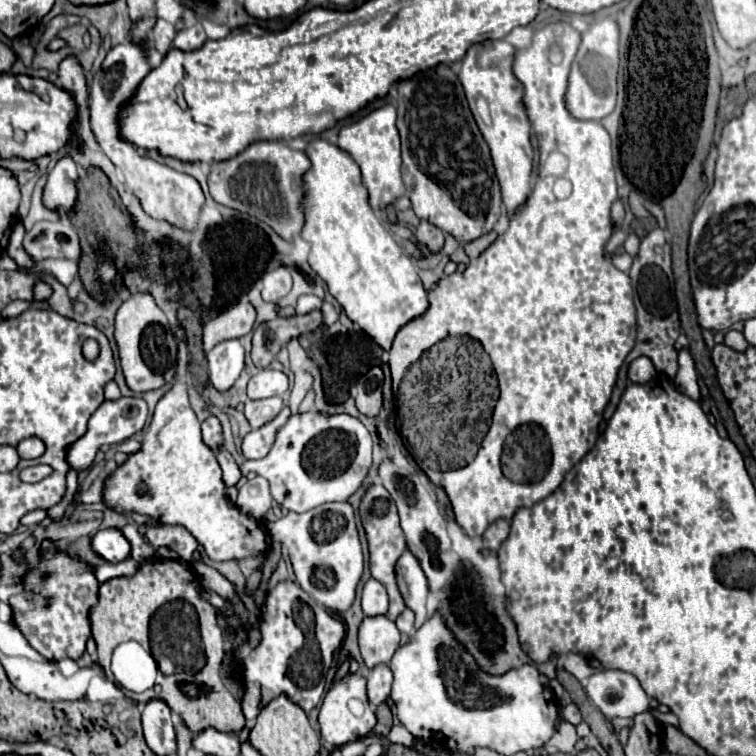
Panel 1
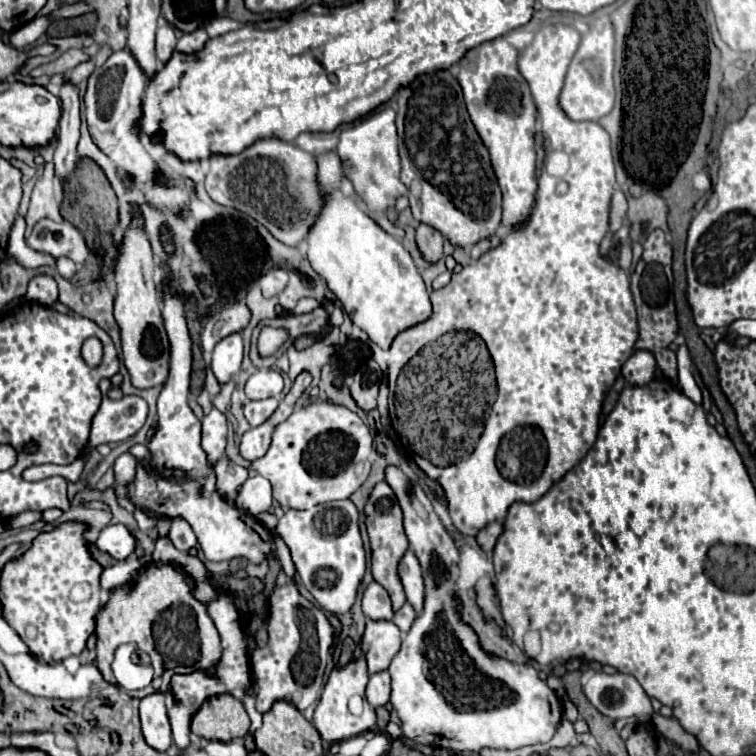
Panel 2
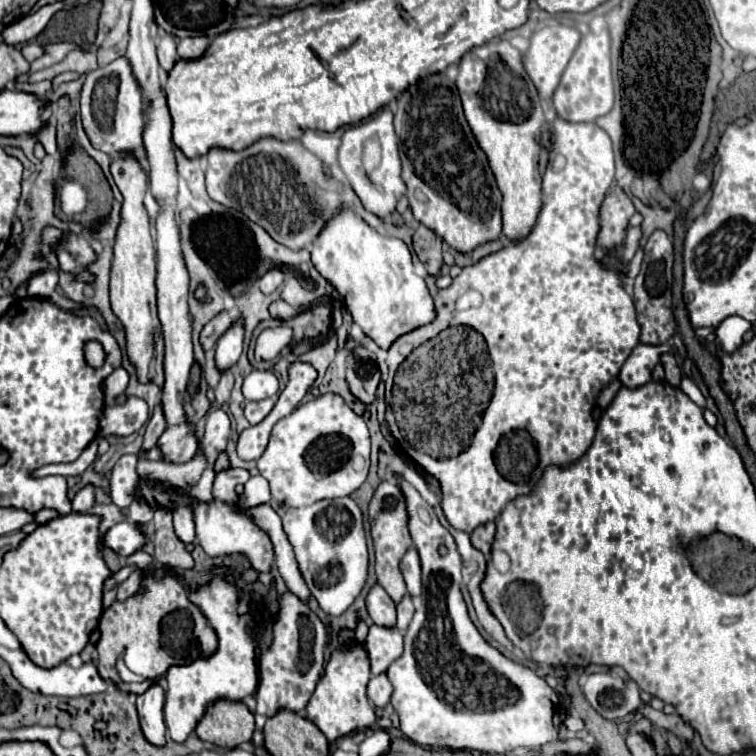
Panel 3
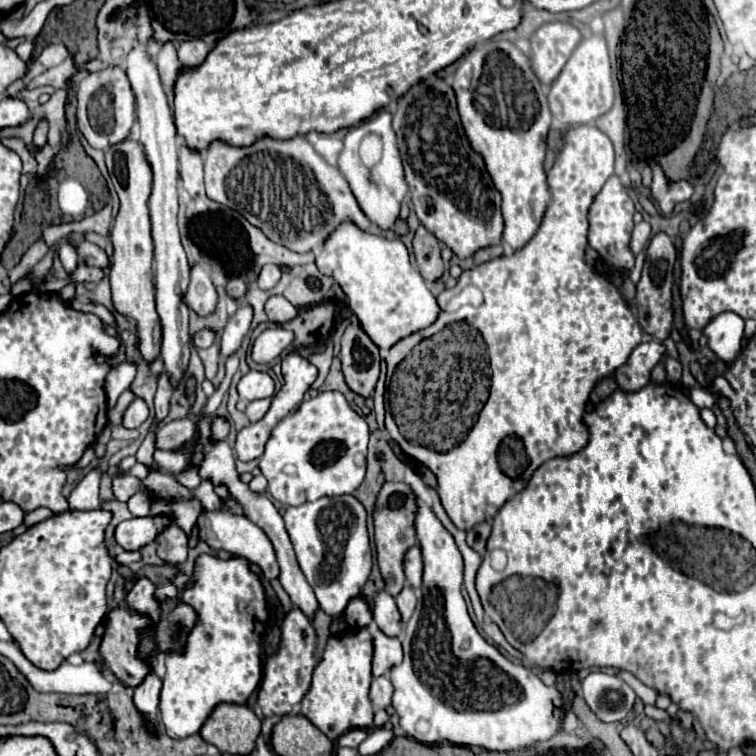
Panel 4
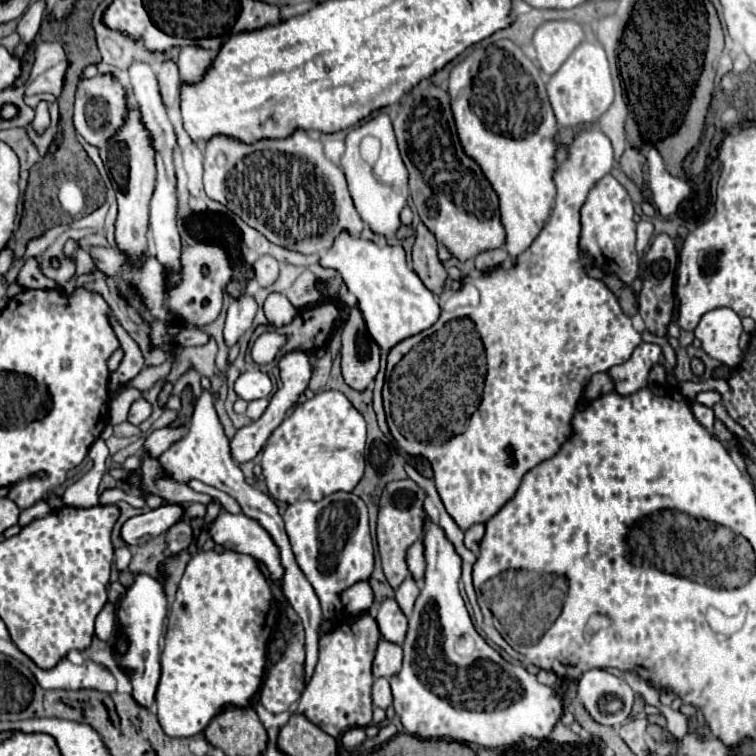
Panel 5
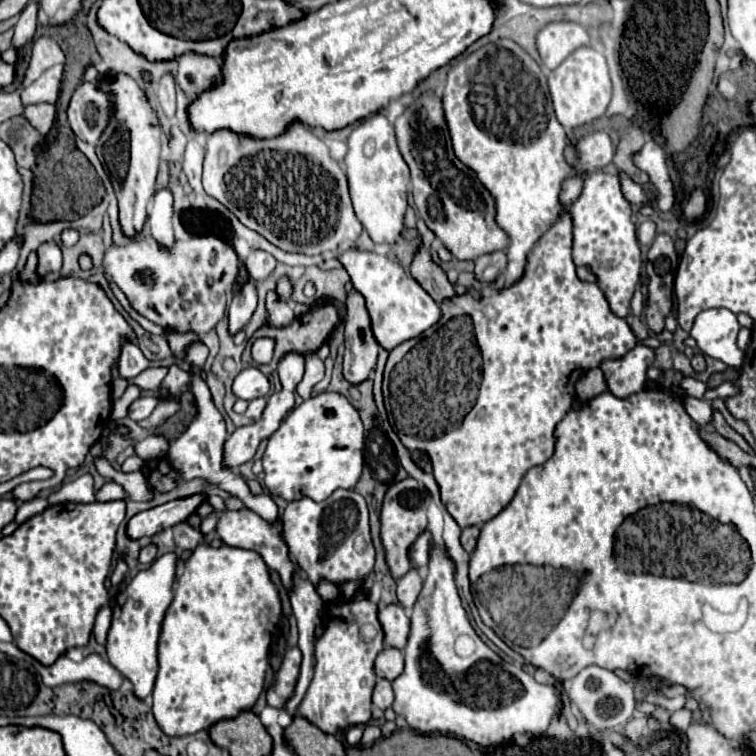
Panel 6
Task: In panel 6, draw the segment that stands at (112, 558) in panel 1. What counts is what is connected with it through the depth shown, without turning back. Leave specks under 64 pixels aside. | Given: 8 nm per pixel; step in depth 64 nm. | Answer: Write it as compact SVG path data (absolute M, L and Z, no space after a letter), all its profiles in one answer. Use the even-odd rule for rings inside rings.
M196 494L196 496L172 500L162 506L152 508L152 510L140 512L128 520L126 534L130 540L138 540L142 536L154 536L154 534L162 532L164 528L184 522L202 500L204 500L204 494Z

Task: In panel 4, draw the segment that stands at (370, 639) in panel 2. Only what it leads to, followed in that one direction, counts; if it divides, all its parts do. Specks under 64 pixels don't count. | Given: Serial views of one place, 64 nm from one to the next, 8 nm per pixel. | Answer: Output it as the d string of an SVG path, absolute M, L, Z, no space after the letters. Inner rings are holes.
M376 630L372 638L374 660L372 660L372 676L386 674L394 664L402 662L402 644L394 636L384 636L384 632Z

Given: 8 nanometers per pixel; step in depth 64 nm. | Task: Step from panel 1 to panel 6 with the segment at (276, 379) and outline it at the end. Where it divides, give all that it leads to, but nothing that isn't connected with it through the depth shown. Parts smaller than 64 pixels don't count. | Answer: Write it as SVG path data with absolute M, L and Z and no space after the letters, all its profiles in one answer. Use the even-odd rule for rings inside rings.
M254 366L242 370L234 384L232 384L232 390L236 394L236 398L242 398L242 400L254 400L254 398L260 398L260 396L266 396L270 392L270 382L268 378Z

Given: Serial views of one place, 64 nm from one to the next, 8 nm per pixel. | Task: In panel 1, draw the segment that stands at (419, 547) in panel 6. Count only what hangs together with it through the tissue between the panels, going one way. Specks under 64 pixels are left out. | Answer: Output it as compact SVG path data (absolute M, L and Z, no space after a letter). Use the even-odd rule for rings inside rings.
M408 550L400 556L396 564L396 580L406 606L416 614L416 628L420 628L428 620L428 580L420 568L420 562Z

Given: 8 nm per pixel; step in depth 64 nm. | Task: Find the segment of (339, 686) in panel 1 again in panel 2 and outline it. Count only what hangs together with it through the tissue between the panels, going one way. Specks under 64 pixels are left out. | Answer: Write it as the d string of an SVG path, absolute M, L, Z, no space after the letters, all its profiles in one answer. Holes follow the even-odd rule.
M362 658L358 662L350 662L342 670L338 670L338 668L332 670L330 680L326 682L326 686L322 690L320 702L314 712L314 726L320 732L324 747L374 730L376 712L364 698L366 682L368 682L368 670L366 670L366 662Z

